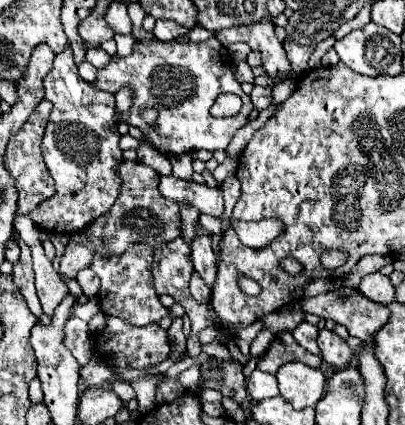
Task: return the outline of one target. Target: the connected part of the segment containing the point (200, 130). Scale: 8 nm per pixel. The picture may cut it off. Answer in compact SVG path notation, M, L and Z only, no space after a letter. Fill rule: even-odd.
M212 36L204 42L162 42L152 38L148 42L136 40L130 56L112 58L102 70L96 72L96 80L92 82L96 90L104 90L116 94L120 88L132 90L132 106L128 124L140 128L154 146L164 154L190 154L196 150L226 150L234 132L248 122L248 114L252 110L250 96L246 96L240 88L240 82L232 72L230 52ZM234 92L242 98L242 110L232 118L212 118L210 108L218 94ZM152 106L158 110L158 124L152 130L142 118L140 108Z

